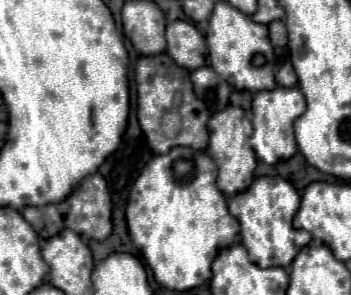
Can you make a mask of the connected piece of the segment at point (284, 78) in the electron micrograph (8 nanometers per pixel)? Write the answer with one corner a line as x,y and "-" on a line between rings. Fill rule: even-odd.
285,63
279,73
277,73
277,81
279,85
285,85
285,87
291,87
291,85
297,85
297,77
295,77
295,71
289,63

